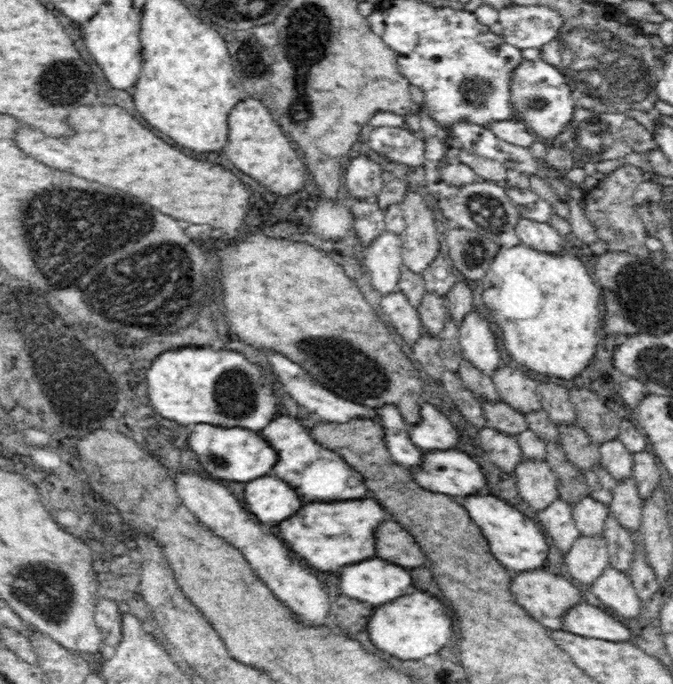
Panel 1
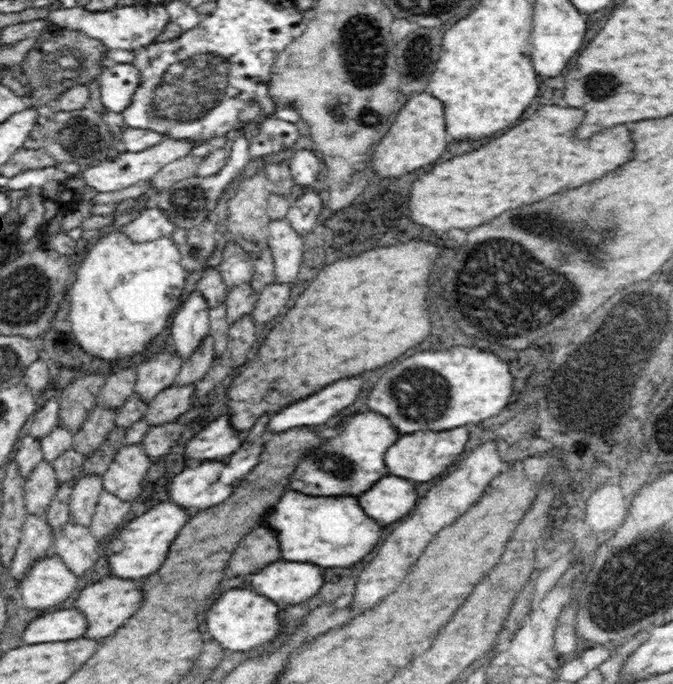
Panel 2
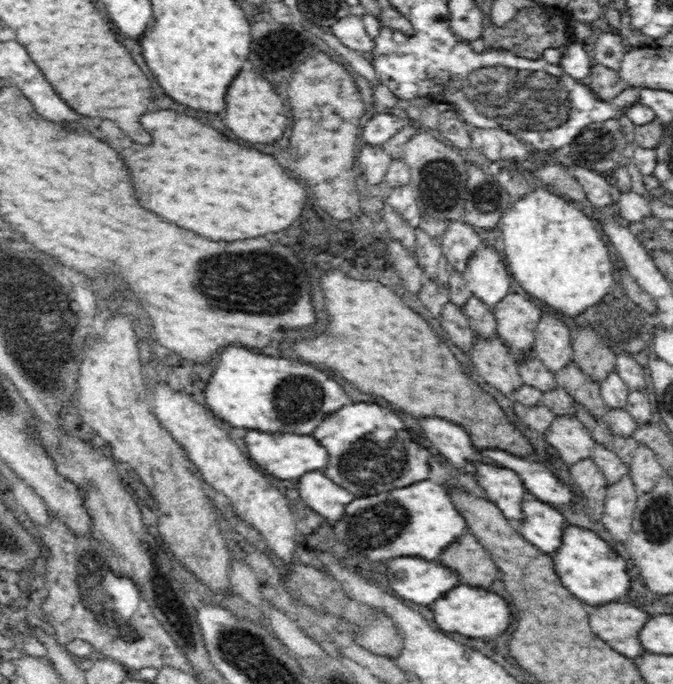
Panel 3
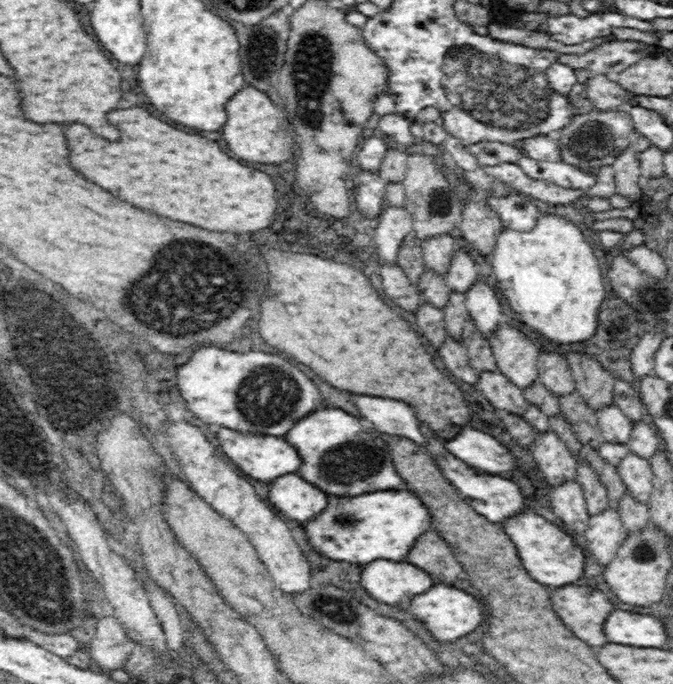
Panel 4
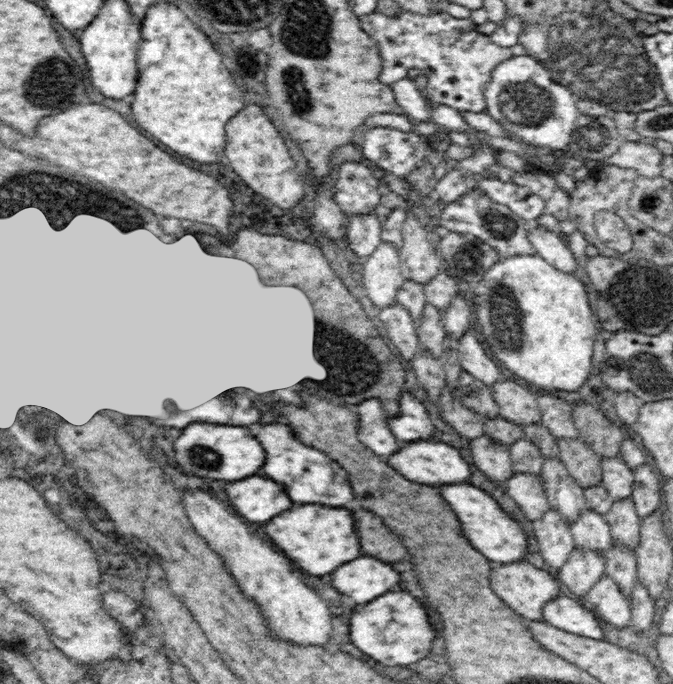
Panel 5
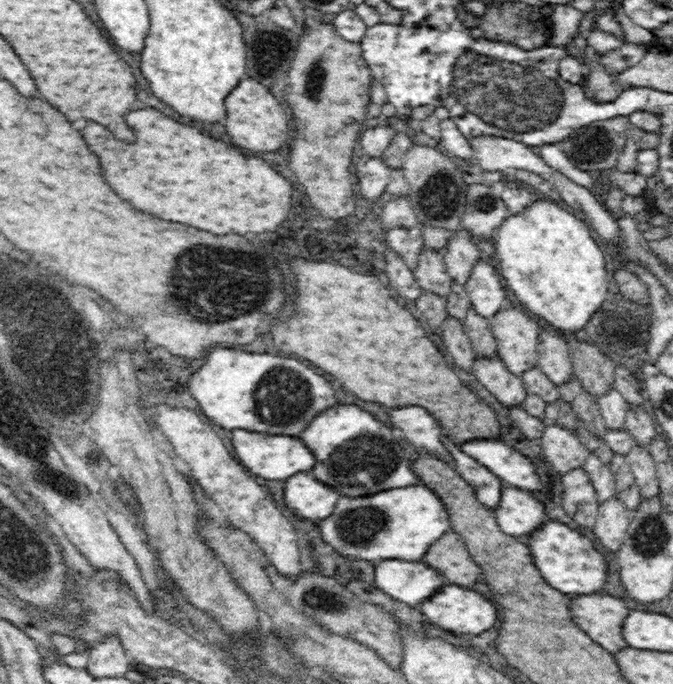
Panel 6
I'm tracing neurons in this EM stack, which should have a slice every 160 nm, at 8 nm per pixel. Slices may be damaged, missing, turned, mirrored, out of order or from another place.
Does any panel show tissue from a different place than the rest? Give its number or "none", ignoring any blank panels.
none

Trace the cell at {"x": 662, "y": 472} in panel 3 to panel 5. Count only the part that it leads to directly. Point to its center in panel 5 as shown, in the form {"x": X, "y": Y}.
{"x": 624, "y": 522}

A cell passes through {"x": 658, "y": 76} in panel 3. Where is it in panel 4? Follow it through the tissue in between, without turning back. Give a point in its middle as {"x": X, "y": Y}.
{"x": 650, "y": 77}

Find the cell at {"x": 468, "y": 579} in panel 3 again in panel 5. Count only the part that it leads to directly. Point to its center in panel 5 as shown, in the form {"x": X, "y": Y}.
{"x": 377, "y": 540}

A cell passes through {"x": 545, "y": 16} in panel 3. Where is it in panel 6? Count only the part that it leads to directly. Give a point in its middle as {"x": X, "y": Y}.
{"x": 523, "y": 26}

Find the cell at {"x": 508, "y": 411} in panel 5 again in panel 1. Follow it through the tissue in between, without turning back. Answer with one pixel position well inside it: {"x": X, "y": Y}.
{"x": 517, "y": 390}

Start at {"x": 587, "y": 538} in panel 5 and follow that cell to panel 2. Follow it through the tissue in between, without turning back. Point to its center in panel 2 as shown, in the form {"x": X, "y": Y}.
{"x": 82, "y": 504}

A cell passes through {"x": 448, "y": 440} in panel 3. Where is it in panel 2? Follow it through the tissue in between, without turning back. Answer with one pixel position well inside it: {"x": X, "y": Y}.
{"x": 313, "y": 411}

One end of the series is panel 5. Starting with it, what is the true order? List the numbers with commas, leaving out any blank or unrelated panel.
5, 1, 2, 4, 6, 3

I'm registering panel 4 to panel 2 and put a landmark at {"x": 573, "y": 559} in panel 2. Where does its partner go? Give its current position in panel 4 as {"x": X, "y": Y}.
{"x": 99, "y": 559}

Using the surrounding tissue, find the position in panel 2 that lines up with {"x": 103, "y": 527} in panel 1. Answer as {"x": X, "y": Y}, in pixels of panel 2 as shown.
{"x": 569, "y": 527}

